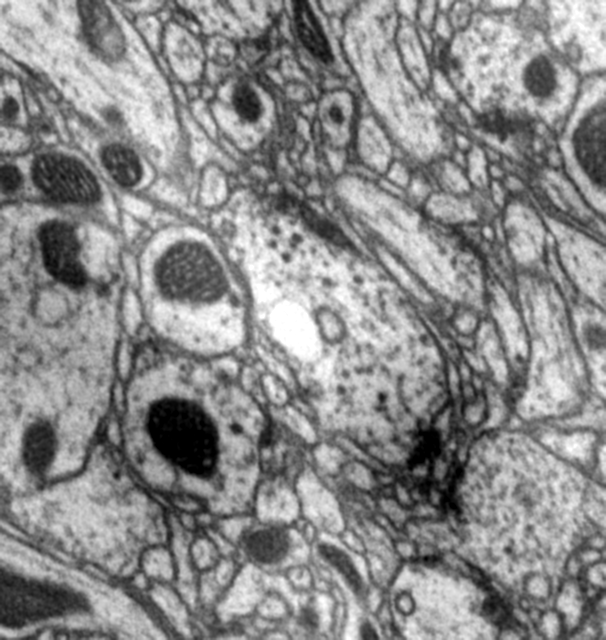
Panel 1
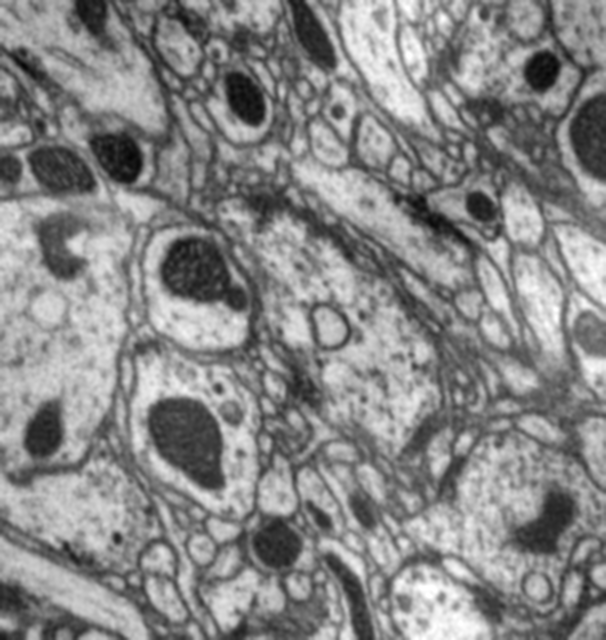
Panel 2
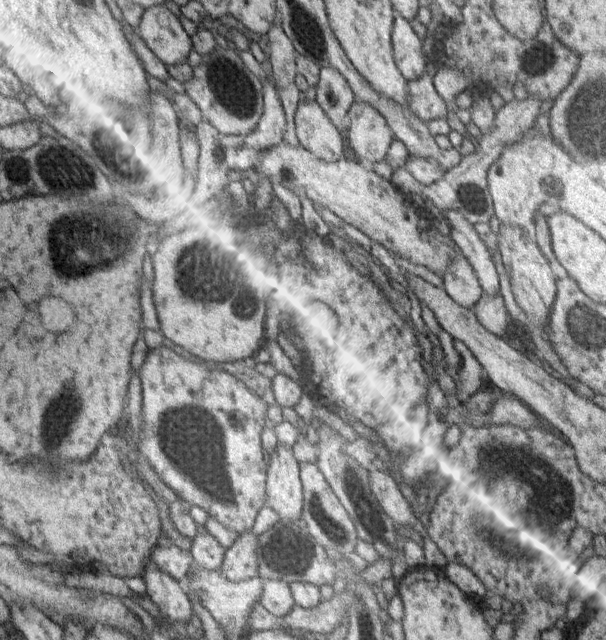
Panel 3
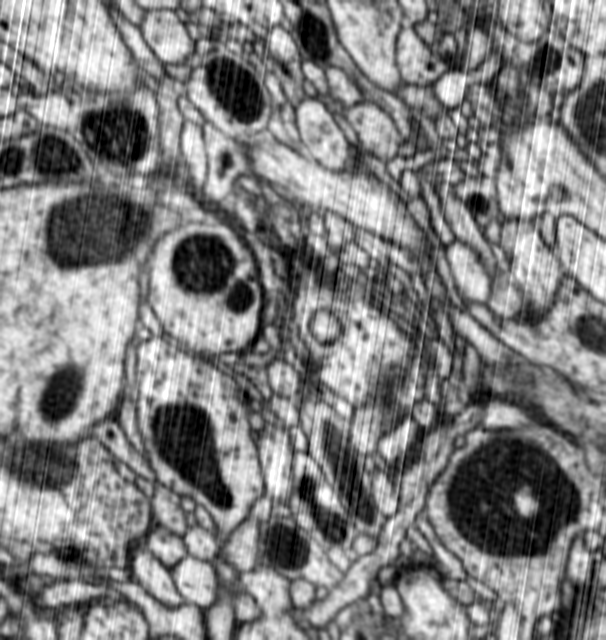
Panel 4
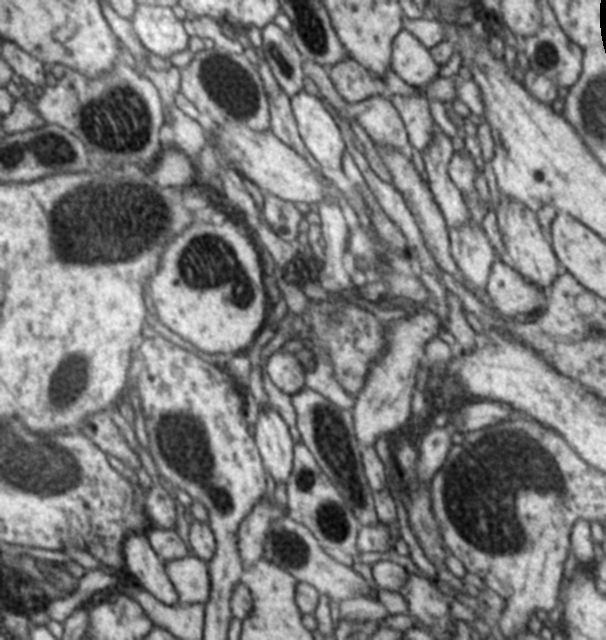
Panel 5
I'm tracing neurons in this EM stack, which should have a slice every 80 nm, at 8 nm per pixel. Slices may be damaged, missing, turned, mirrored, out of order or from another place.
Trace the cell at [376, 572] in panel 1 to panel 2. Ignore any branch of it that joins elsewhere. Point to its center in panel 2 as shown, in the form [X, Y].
[362, 515]

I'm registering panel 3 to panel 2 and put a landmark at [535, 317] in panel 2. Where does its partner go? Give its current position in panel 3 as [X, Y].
[528, 311]

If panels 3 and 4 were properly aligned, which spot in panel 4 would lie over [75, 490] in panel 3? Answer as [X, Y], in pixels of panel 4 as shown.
[68, 484]

